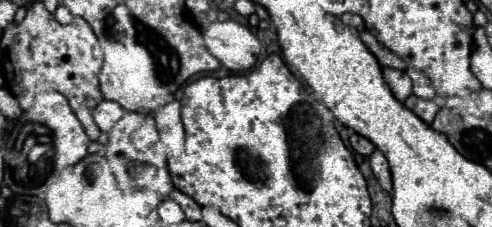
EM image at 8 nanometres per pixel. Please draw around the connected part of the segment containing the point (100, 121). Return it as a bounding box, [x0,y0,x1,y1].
[92,101,124,131]

